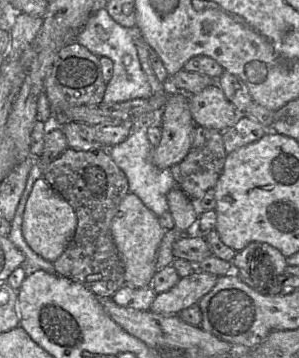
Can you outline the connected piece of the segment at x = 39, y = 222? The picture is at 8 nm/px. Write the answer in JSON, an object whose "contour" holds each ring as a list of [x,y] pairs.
{"contour":[[[43,177],[36,179],[26,201],[22,235],[28,246],[43,259],[54,262],[73,238],[77,217],[71,205]]]}

